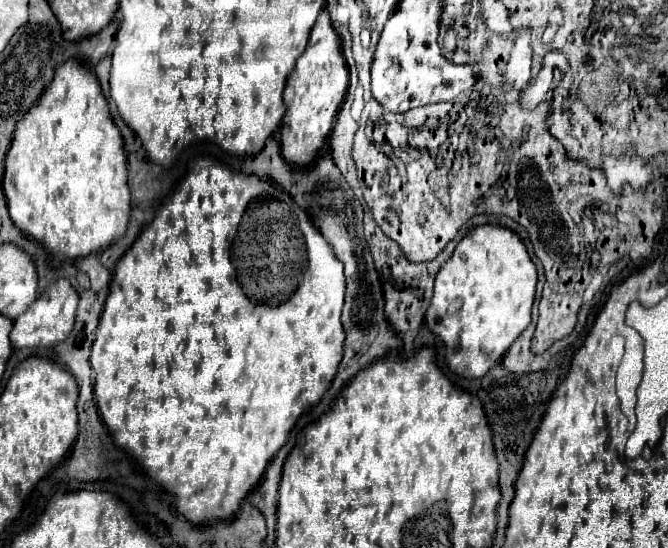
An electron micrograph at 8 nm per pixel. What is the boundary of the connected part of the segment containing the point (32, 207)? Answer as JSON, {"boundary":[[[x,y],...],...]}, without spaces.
{"boundary":[[[64,61],[54,67],[54,77],[40,99],[16,123],[12,145],[4,167],[4,195],[10,219],[30,237],[40,241],[56,259],[78,259],[100,253],[120,239],[128,225],[128,157],[120,131],[110,119],[108,103],[102,95],[98,77],[84,61]]]}

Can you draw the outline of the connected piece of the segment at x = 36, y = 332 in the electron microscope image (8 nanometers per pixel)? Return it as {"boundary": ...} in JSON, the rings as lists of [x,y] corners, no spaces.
{"boundary":[[[56,279],[52,281],[46,291],[28,307],[26,313],[22,313],[14,321],[14,329],[10,333],[10,341],[16,349],[34,349],[34,347],[52,347],[54,343],[66,339],[70,333],[70,327],[74,323],[78,307],[78,293],[72,287],[68,279]]]}

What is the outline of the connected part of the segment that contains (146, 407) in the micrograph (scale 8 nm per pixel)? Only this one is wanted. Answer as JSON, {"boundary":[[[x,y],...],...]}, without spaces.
{"boundary":[[[204,163],[204,169],[202,169],[202,179],[198,177],[198,169],[194,169],[194,185],[192,185],[192,165],[184,177],[184,181],[174,189],[174,193],[170,195],[170,203],[166,205],[164,211],[174,211],[172,205],[172,197],[178,197],[178,203],[180,203],[180,209],[176,211],[182,211],[180,217],[176,217],[174,213],[170,217],[154,217],[152,223],[148,223],[138,239],[132,243],[132,247],[120,257],[120,261],[116,263],[116,269],[114,269],[114,277],[112,277],[112,283],[110,283],[110,293],[106,297],[106,303],[104,303],[104,311],[100,315],[100,321],[98,321],[98,329],[96,329],[96,341],[94,341],[94,347],[92,347],[92,357],[90,357],[90,363],[92,363],[92,369],[96,373],[96,385],[94,385],[94,391],[96,391],[96,403],[98,403],[98,411],[102,415],[102,421],[106,423],[106,427],[110,429],[110,433],[114,435],[114,441],[124,447],[126,451],[133,456],[138,462],[144,473],[152,477],[158,485],[166,487],[166,491],[172,493],[172,503],[176,505],[176,509],[192,523],[212,523],[212,521],[218,521],[218,519],[230,519],[236,515],[236,511],[240,509],[240,503],[242,499],[246,497],[246,493],[260,481],[266,465],[270,463],[270,459],[276,455],[276,451],[286,443],[288,439],[288,433],[290,429],[294,427],[296,419],[314,403],[318,403],[322,399],[322,395],[326,393],[326,389],[330,387],[334,375],[336,375],[336,369],[338,369],[338,363],[342,359],[342,343],[344,343],[344,329],[340,325],[340,311],[342,311],[342,303],[344,303],[344,291],[346,291],[346,279],[344,279],[344,269],[342,269],[342,261],[334,255],[332,247],[328,245],[328,241],[322,237],[322,233],[314,227],[314,223],[310,221],[310,217],[306,213],[294,213],[294,199],[282,191],[276,183],[272,185],[270,181],[264,181],[260,177],[254,177],[254,175],[244,175],[244,173],[236,173],[232,169],[210,169],[210,179],[208,179],[208,163]]]}

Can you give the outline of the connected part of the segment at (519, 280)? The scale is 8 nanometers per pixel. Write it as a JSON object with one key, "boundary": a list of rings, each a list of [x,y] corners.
{"boundary":[[[478,225],[440,267],[434,295],[426,311],[426,325],[444,341],[450,369],[462,377],[478,379],[502,359],[510,343],[528,327],[536,295],[536,267],[522,239],[508,227]]]}

